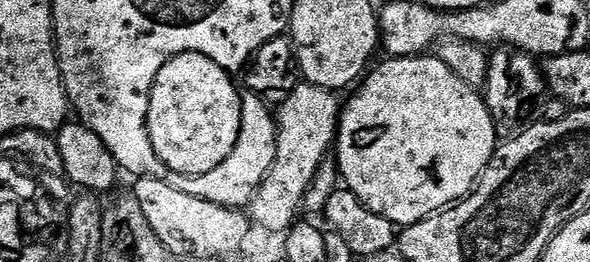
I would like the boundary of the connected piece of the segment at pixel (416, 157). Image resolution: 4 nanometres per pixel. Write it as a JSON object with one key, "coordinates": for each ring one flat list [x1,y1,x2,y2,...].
{"coordinates":[[435,54,402,56,399,58,388,58,385,61,381,68,373,67,363,77,362,83,351,93,353,96,346,100,346,103,343,105,340,114,340,126,336,130,334,141,334,159,337,168,340,169,347,191,355,194,367,208,374,210,374,214,386,218,394,226,405,229,412,224,417,224,426,218,430,218,436,212,442,212,445,208,451,208,456,201,463,200,476,187,476,181,480,179,480,175,486,171,488,163,492,161,492,156,496,153,498,147,498,137,496,134,496,123,490,114,488,104,484,100,483,95,477,89,471,88,462,78,458,78,458,74,454,74,454,70,450,70,450,66,446,66,446,62,439,60]]}

